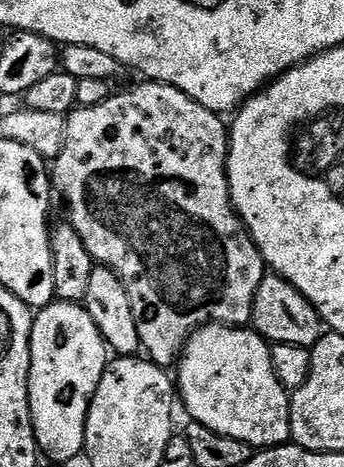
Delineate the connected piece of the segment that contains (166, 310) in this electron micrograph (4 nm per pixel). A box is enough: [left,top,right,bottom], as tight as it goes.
[52,81,268,369]

